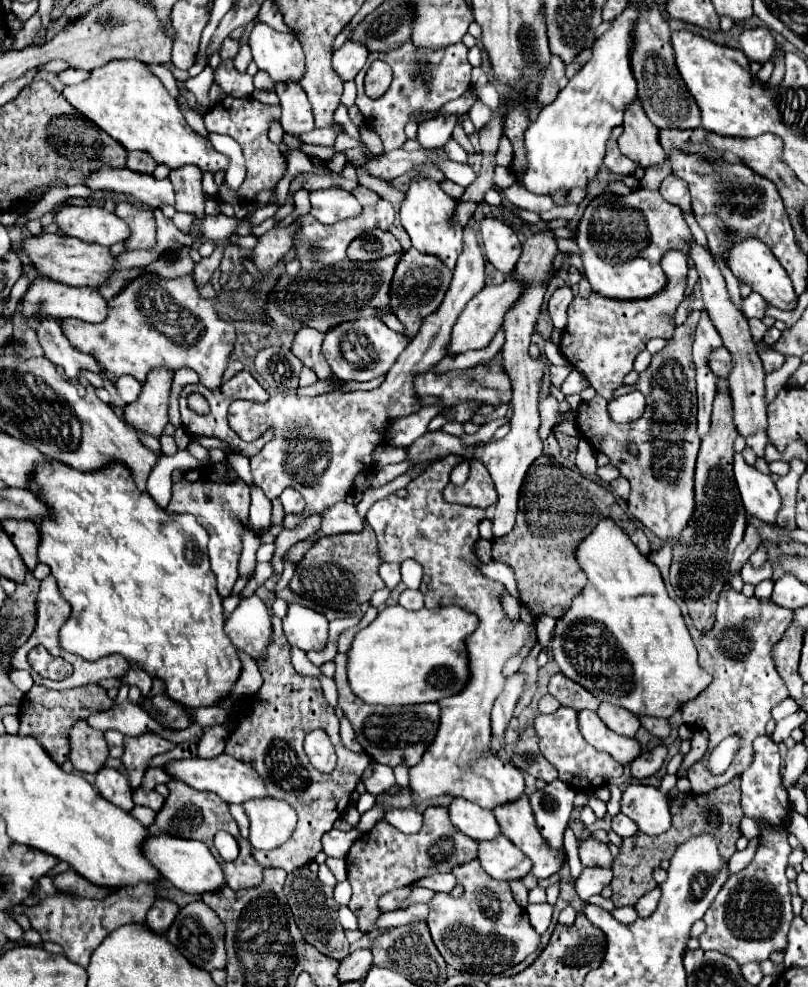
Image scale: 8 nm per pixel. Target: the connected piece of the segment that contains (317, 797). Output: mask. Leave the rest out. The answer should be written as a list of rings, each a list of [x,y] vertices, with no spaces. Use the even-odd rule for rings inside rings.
[[[272,617],[272,625],[274,641],[268,649],[266,661],[260,663],[264,685],[254,697],[246,699],[244,705],[248,705],[248,709],[242,709],[238,713],[236,729],[226,743],[226,753],[244,763],[250,763],[260,773],[260,777],[264,777],[268,793],[272,793],[274,799],[288,801],[298,811],[296,831],[284,845],[272,851],[254,851],[254,859],[262,867],[284,869],[286,873],[292,873],[308,861],[314,861],[314,857],[322,851],[322,835],[330,831],[334,821],[340,819],[346,811],[350,793],[360,783],[370,757],[366,753],[352,753],[342,745],[338,733],[338,717],[326,703],[320,681],[316,677],[296,673],[290,661],[290,645],[282,631],[282,619]],[[314,729],[332,733],[332,745],[338,755],[338,763],[332,773],[320,773],[318,769],[314,769],[304,753],[304,735]]]

